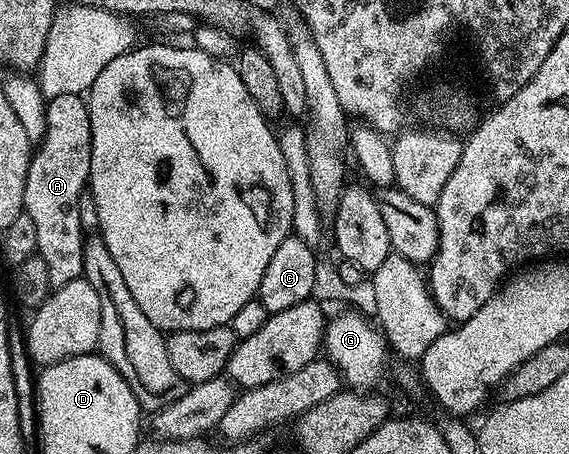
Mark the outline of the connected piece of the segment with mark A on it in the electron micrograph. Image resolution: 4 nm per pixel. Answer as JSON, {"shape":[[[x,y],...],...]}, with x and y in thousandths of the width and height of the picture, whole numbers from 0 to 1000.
{"shape":[[[98,207],[86,214],[81,233],[81,293],[53,346],[39,456],[46,471],[56,476],[56,487],[63,489],[65,562],[74,564],[84,586],[84,621],[90,637],[105,634],[146,606],[151,529],[141,498],[137,460],[141,432],[155,414],[160,348],[162,278],[156,227],[139,207]]]}

